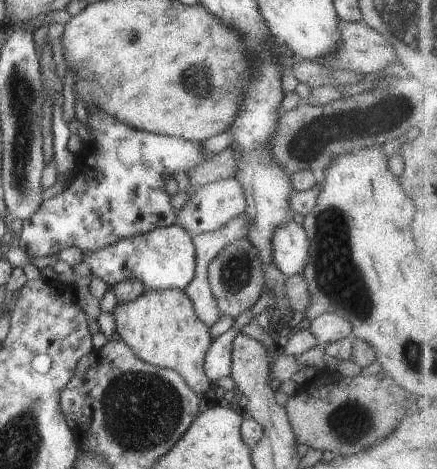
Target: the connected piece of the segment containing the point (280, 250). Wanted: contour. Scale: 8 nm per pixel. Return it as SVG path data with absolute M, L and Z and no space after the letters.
M290 220L272 236L272 260L286 276L306 270L309 240L303 224Z

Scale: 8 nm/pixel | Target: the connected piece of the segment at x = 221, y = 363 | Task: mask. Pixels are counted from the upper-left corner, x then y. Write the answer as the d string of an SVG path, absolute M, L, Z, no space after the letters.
M236 328L227 330L224 334L213 339L208 352L204 359L204 372L211 380L212 384L216 383L218 378L230 376L232 372L232 342L236 336Z

